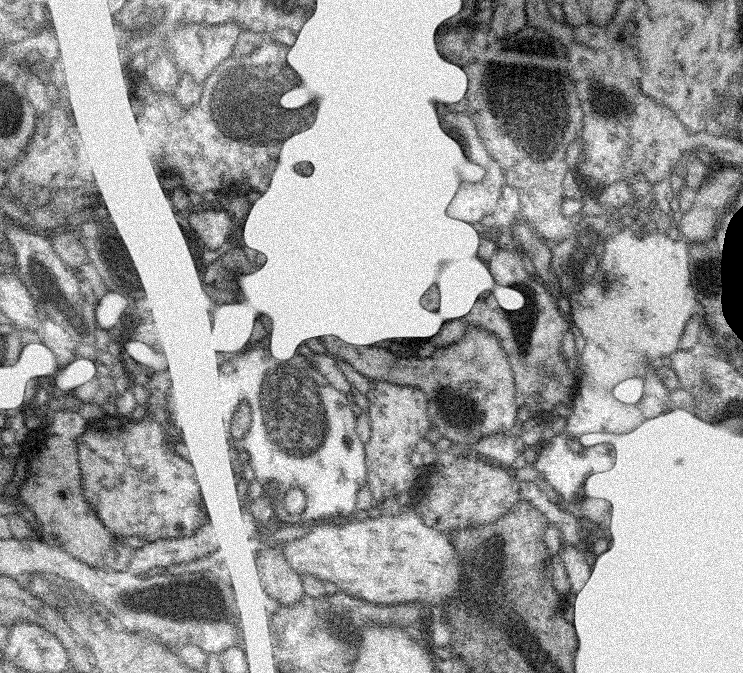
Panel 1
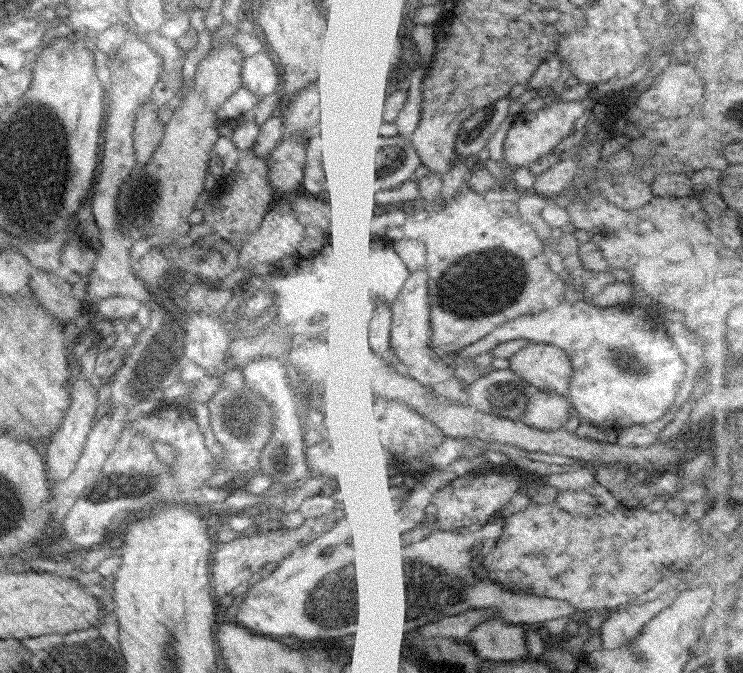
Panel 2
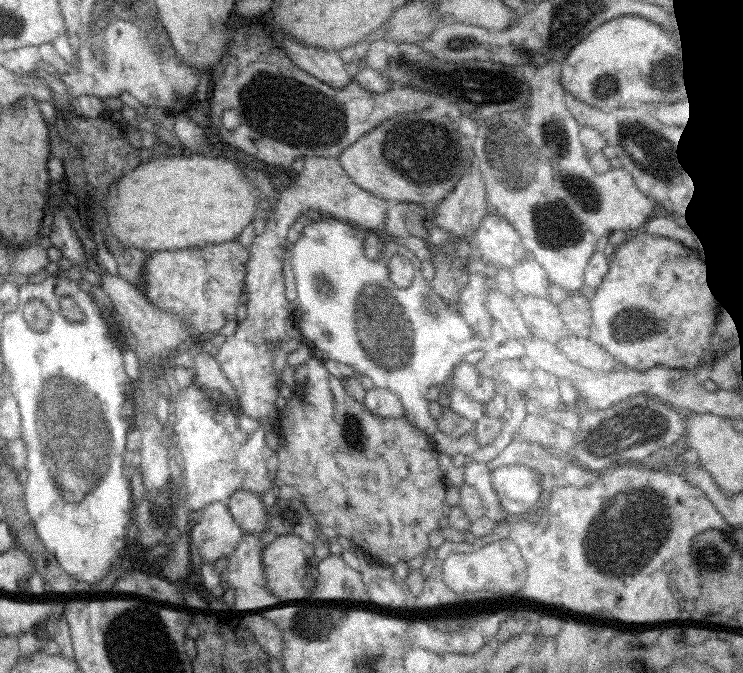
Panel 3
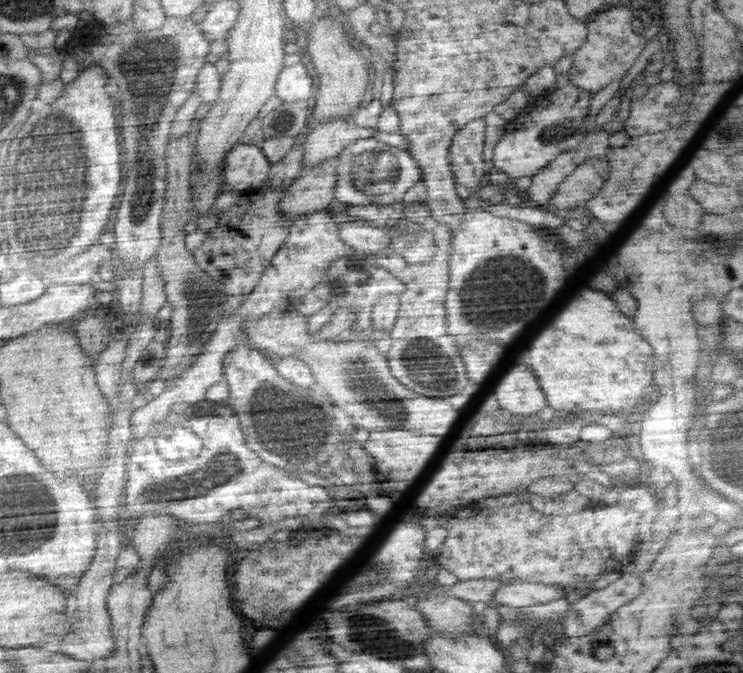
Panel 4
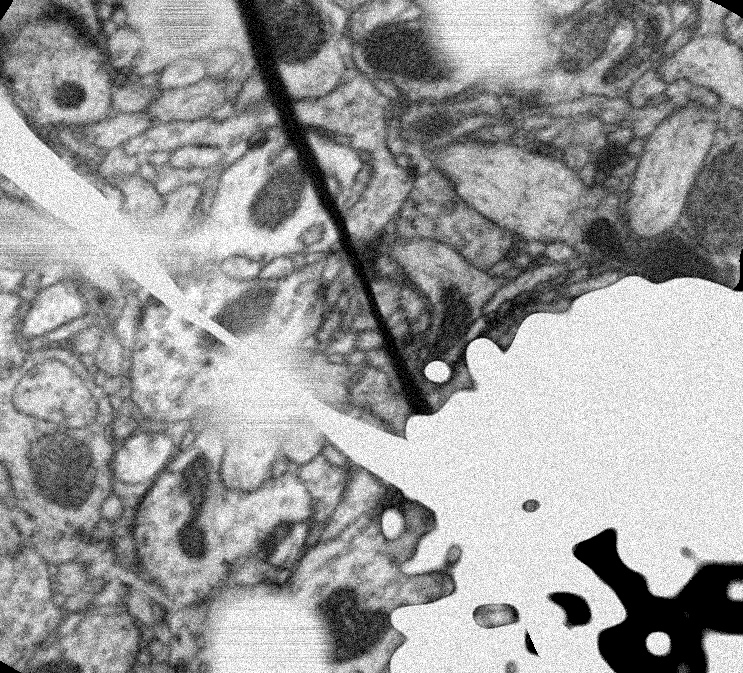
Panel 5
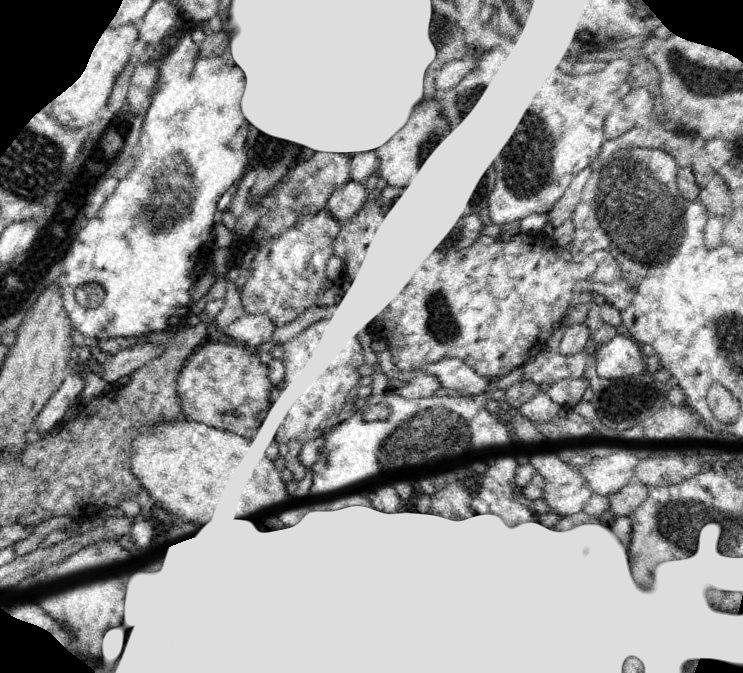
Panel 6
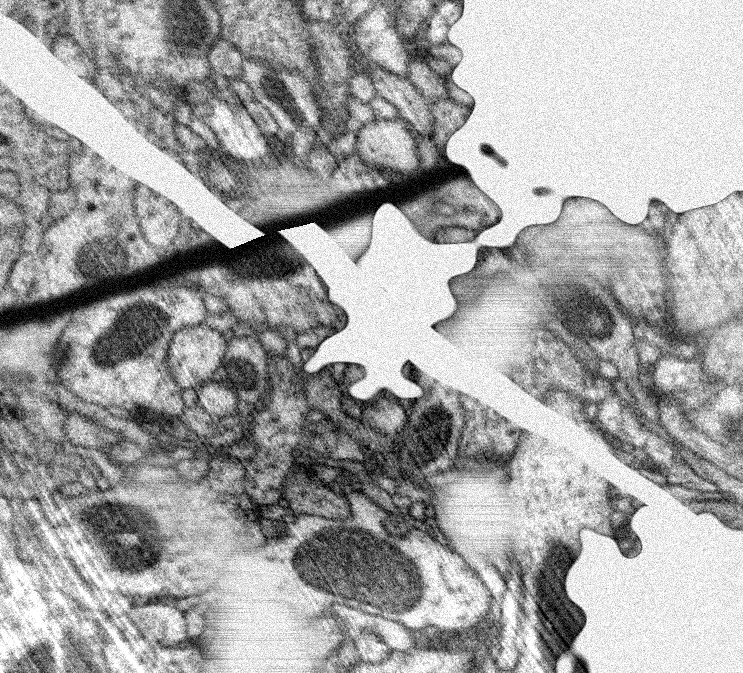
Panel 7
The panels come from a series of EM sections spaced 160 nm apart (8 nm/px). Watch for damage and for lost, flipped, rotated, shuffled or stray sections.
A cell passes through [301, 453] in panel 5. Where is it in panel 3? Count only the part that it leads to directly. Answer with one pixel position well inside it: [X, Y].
[247, 507]

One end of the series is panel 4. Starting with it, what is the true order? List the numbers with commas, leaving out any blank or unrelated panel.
4, 2, 7, 5, 3, 6, 1

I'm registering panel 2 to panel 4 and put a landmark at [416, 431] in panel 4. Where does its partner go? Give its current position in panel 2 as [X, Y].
[419, 417]

